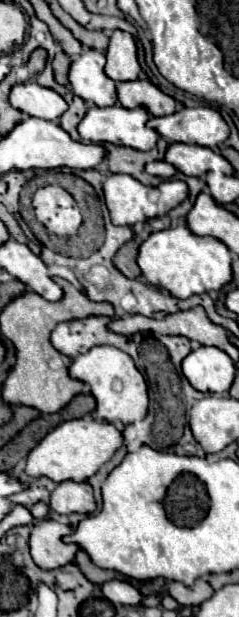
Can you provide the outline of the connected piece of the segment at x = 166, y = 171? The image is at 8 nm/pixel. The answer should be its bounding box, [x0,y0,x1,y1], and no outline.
[145,160,175,178]

